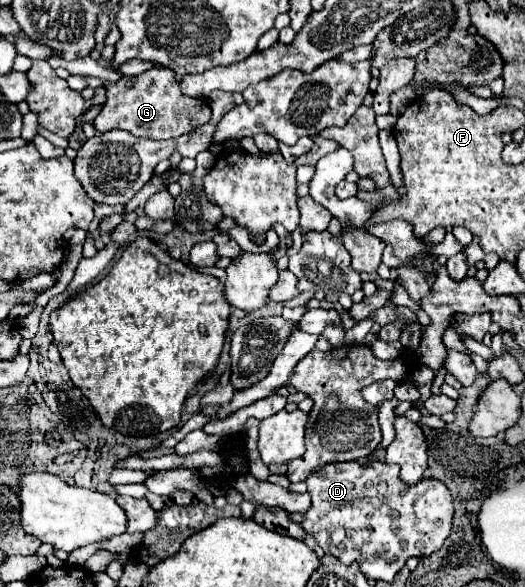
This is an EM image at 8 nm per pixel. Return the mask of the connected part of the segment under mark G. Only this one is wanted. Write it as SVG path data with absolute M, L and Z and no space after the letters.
M155 67L137 77L121 77L115 83L107 83L109 95L101 113L93 125L97 133L123 129L139 139L175 139L179 135L197 129L211 119L211 107L207 99L193 99L181 93L177 77L171 69Z

